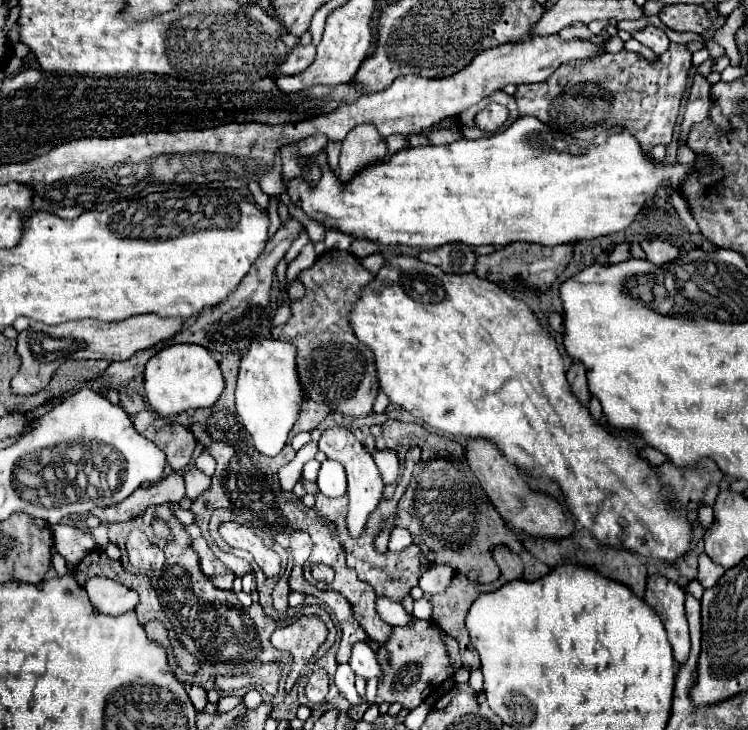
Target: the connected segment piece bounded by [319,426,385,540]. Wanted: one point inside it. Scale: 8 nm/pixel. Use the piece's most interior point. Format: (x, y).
(364, 485)

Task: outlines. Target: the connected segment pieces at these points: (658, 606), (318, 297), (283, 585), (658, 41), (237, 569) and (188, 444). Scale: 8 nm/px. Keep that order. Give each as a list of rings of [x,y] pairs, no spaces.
[[[661,574],[647,578],[645,602],[659,614],[669,642],[673,646],[675,662],[681,664],[689,656],[689,628],[685,618],[685,592],[675,582],[667,580]]]
[[[327,250],[311,268],[299,274],[305,294],[289,304],[291,318],[271,330],[275,340],[291,342],[297,348],[297,372],[305,398],[325,402],[331,412],[353,418],[371,414],[373,400],[379,392],[373,354],[353,336],[347,322],[353,302],[359,298],[361,288],[371,280],[373,274],[365,270],[351,252]]]
[[[283,576],[283,580],[279,580],[279,584],[275,586],[275,592],[273,592],[273,606],[277,612],[287,610],[287,596],[289,596],[289,586],[287,586],[287,578]]]
[[[647,26],[643,30],[637,30],[631,34],[635,40],[639,40],[641,44],[645,44],[647,48],[651,48],[657,56],[661,56],[667,48],[669,48],[669,38],[665,36],[663,30],[655,28],[655,26]]]
[[[215,548],[215,556],[227,566],[229,572],[235,574],[235,577],[242,577],[245,572],[249,572],[249,562],[245,562],[245,560],[233,556],[233,554],[227,554],[227,552],[221,552],[221,550]]]
[[[143,410],[133,416],[133,426],[145,438],[149,438],[157,448],[167,454],[167,464],[179,472],[189,466],[191,454],[197,446],[193,432],[181,424],[167,422],[157,412]]]

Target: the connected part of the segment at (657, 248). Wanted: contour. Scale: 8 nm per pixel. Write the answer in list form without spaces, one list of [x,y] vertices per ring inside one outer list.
[[[643,240],[641,246],[647,254],[647,260],[651,260],[653,264],[665,264],[681,256],[681,248],[665,240]]]

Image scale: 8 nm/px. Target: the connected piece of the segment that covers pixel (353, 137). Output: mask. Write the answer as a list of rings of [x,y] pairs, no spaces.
[[[361,124],[351,130],[343,140],[341,156],[339,156],[339,178],[351,180],[363,166],[373,164],[375,160],[383,160],[387,156],[387,144],[379,132],[375,132],[373,124]]]

